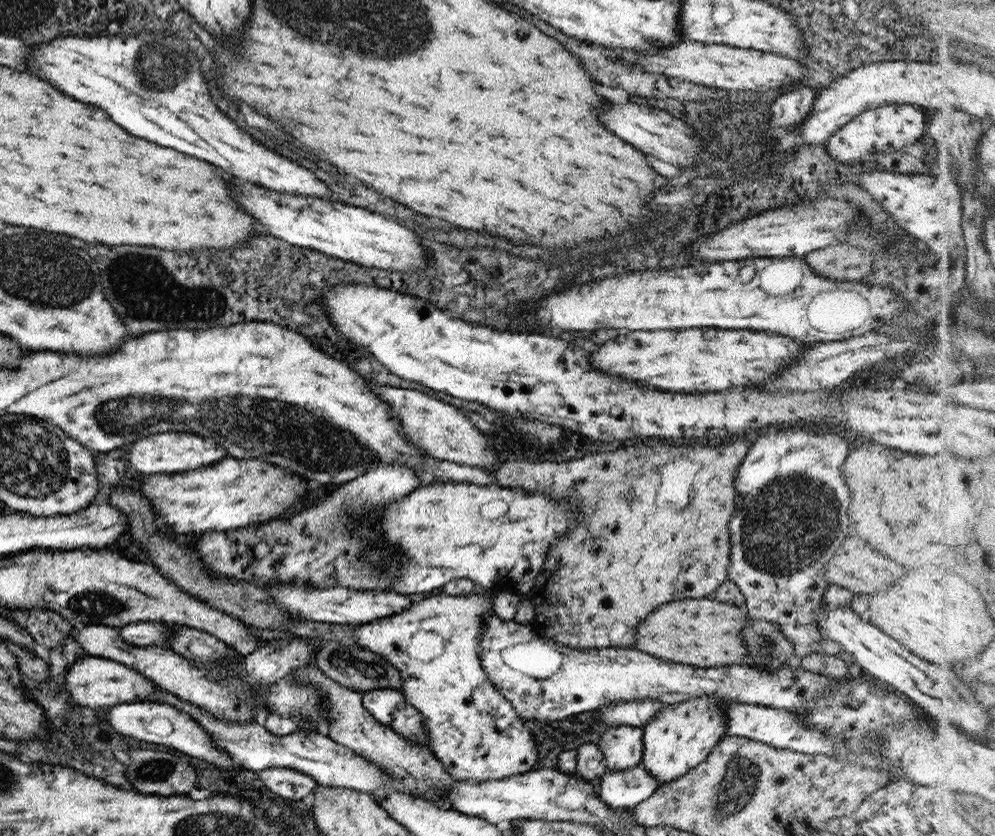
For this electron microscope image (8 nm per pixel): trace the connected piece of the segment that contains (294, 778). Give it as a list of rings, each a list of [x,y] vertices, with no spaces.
[[[268,768],[255,773],[271,792],[289,800],[305,801],[316,787],[310,776],[287,768]]]

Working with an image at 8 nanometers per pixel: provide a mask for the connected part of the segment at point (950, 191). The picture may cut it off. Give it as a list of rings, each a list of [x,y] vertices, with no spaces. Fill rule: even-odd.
[[[881,168],[863,173],[860,179],[859,187],[881,203],[881,208],[893,218],[895,224],[931,252],[952,253],[961,264],[967,252],[963,228],[964,204],[960,186],[950,172],[897,174]]]

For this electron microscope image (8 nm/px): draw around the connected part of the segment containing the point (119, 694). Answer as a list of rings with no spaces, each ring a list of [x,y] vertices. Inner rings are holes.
[[[83,656],[69,667],[65,673],[65,689],[75,705],[95,710],[123,703],[154,702],[158,692],[158,686],[136,670],[108,658],[91,656]]]

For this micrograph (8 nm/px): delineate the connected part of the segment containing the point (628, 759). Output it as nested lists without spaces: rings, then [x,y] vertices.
[[[623,725],[610,727],[600,735],[597,745],[607,772],[633,768],[642,757],[642,729]]]

